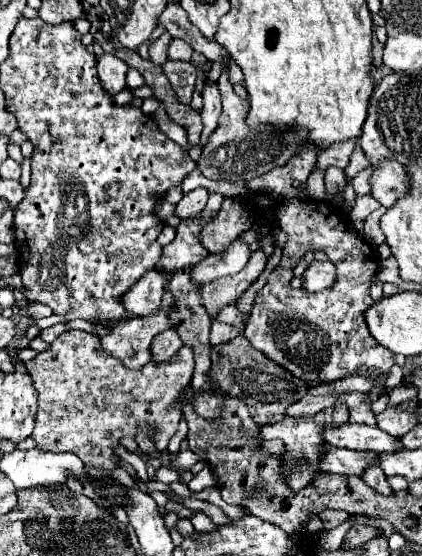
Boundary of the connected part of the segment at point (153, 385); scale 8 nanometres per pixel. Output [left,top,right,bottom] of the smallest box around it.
[26,331,194,471]

